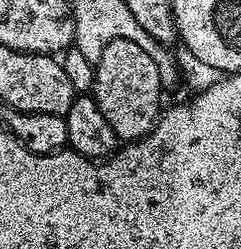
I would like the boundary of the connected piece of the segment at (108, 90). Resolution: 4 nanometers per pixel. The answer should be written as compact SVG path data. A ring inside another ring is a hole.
M137 38L111 40L103 48L93 71L91 97L99 104L99 112L103 112L107 124L111 124L118 139L125 144L147 137L163 110L161 66L139 43Z

